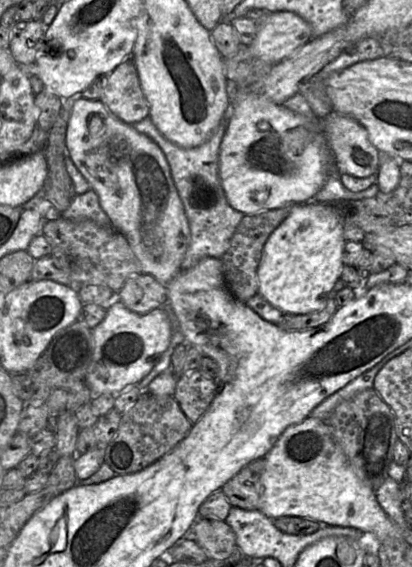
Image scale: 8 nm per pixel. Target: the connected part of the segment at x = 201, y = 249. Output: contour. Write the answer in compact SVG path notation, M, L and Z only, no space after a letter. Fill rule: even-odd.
M230 110L227 111L227 115L224 121L202 144L192 148L183 148L169 141L159 132L149 116L132 125L136 131L152 139L162 150L169 164L171 176L173 178L178 195L184 206L189 223L191 240L182 261L182 269L193 267L205 257L221 259L229 248L232 236L239 222L244 216L242 212L235 210L228 203L219 176L220 145L225 133L226 122L228 120L229 113Z

